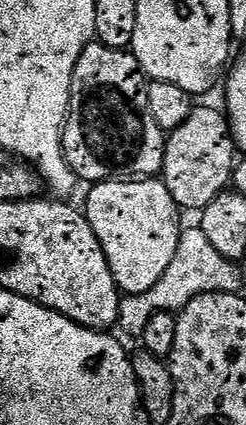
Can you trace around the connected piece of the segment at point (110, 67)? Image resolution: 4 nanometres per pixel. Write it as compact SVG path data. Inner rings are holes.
M100 43L89 45L83 55L79 55L75 75L71 75L69 118L63 131L63 151L71 171L75 171L82 182L88 183L153 179L165 168L166 140L166 130L151 119L151 107L147 107L147 78L132 51L112 49Z

